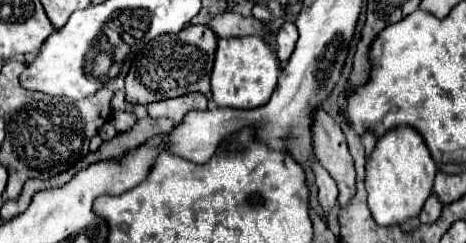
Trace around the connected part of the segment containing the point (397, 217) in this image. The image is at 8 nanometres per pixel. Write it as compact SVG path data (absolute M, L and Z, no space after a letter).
M396 127L376 143L370 163L366 163L366 191L372 217L382 227L402 225L420 215L424 201L432 195L436 163L424 139L412 127Z

